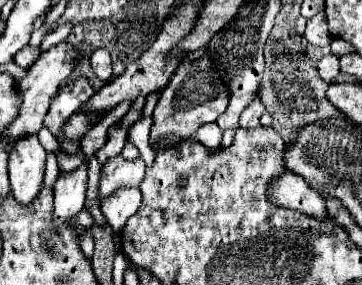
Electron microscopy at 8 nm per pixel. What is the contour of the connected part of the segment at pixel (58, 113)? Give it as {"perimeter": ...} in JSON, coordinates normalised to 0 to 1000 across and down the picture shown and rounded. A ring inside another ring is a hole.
{"perimeter":[[[235,274],[202,281],[180,309],[169,309],[169,323],[146,344],[141,379],[119,428],[146,477],[169,477],[163,449],[191,421],[196,400],[218,393],[224,365],[235,365],[251,344],[251,330],[257,330],[257,309]]]}

